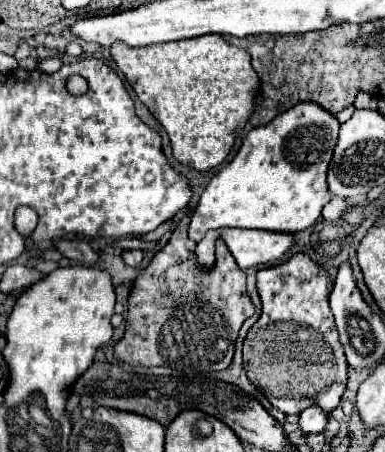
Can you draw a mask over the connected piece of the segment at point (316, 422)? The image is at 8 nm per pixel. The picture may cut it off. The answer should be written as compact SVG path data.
M311 405L307 407L301 415L299 415L299 429L305 433L305 435L311 435L311 433L321 433L323 427L327 423L327 413L317 407L317 405Z

